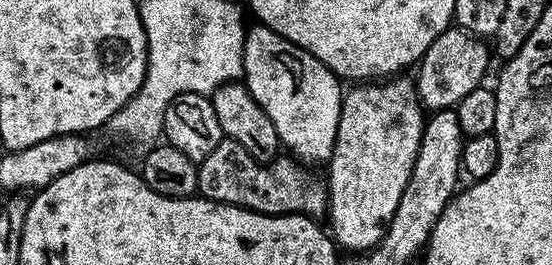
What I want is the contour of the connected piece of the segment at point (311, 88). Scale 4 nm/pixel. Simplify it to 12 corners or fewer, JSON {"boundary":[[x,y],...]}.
{"boundary":[[264,25],[243,84],[301,161],[328,161],[342,80]]}

